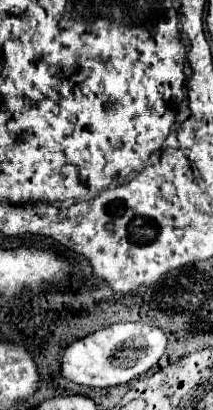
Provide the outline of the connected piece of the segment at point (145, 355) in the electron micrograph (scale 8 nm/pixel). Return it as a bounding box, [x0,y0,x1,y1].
[60,322,168,388]

